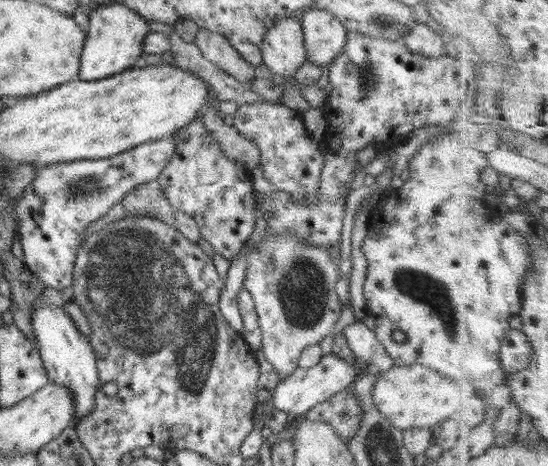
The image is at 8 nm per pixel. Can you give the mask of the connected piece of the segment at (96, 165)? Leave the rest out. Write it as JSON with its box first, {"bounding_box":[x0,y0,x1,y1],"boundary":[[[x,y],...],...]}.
{"bounding_box":[16,136,176,290],"boundary":[[[168,136],[156,141],[140,143],[106,159],[80,159],[71,162],[51,163],[42,166],[36,171],[36,179],[28,187],[24,187],[24,193],[16,201],[16,215],[19,224],[16,223],[16,232],[20,232],[22,250],[24,251],[23,263],[32,271],[40,282],[48,284],[48,288],[55,290],[66,290],[73,285],[73,267],[77,259],[77,252],[82,243],[80,235],[87,231],[92,223],[108,214],[117,203],[126,197],[140,184],[156,180],[162,173],[164,166],[176,151],[176,136]]]}

